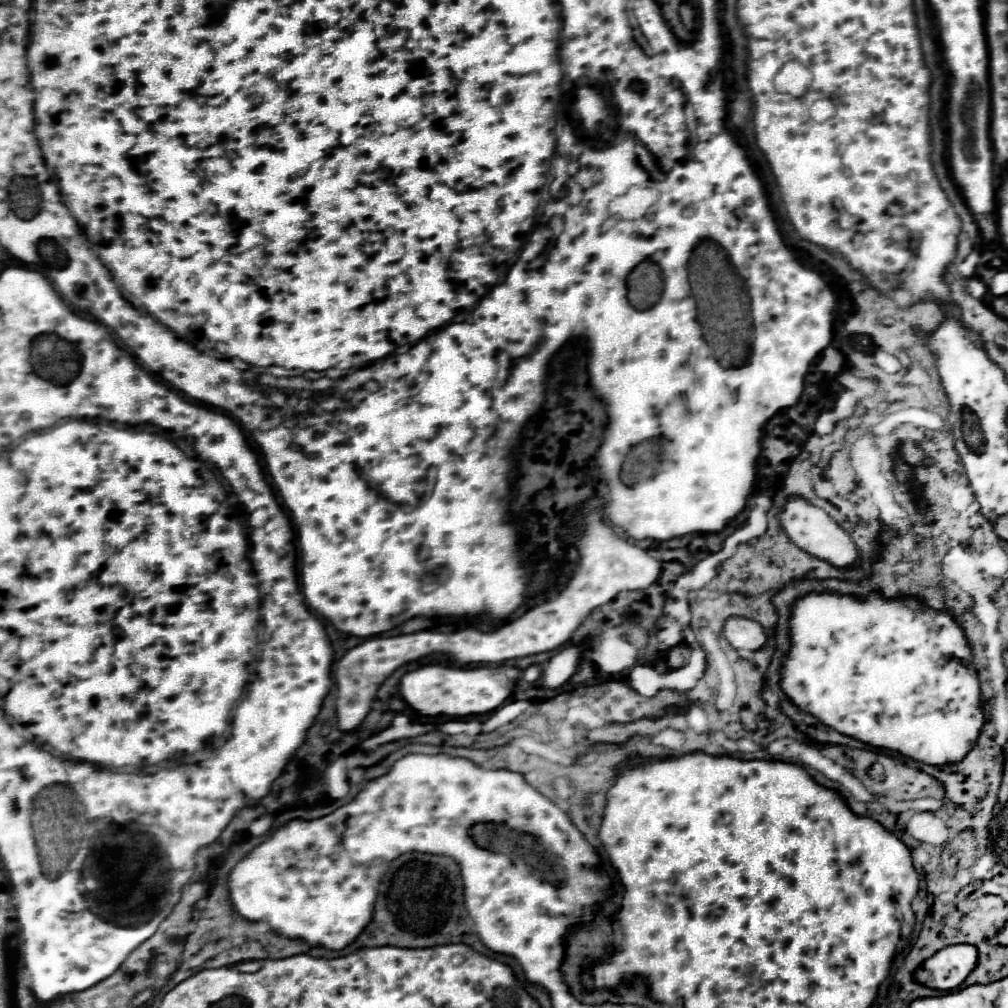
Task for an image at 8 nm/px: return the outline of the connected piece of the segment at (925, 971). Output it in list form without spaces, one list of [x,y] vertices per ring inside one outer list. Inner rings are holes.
[[[950,945],[932,955],[916,971],[916,981],[932,989],[956,989],[978,965],[978,949],[974,945]]]

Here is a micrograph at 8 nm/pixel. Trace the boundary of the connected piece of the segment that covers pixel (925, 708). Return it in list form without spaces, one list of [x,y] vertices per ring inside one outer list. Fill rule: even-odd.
[[[810,591],[792,603],[788,627],[790,627],[790,649],[782,659],[780,687],[782,687],[784,695],[800,711],[814,715],[820,723],[832,727],[838,733],[854,737],[854,739],[868,743],[872,747],[898,751],[900,755],[906,755],[906,757],[920,761],[920,763],[926,763],[926,765],[954,765],[954,763],[962,761],[962,757],[966,757],[966,753],[974,747],[974,741],[978,739],[978,733],[982,731],[982,725],[984,725],[984,713],[982,713],[982,703],[980,703],[980,681],[978,681],[976,669],[970,665],[972,651],[970,651],[968,639],[964,635],[964,629],[956,623],[954,615],[950,611],[930,609],[912,597],[908,597],[904,601],[902,599],[886,599],[878,591],[872,591],[866,597],[840,595],[834,591],[822,591],[822,593]]]

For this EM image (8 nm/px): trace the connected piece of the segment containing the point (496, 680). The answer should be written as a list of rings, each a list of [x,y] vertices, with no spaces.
[[[426,665],[416,671],[410,671],[402,677],[402,697],[404,701],[422,715],[448,715],[448,717],[466,717],[466,715],[486,715],[498,709],[514,689],[518,679],[518,669],[514,667],[450,667],[450,665]]]

